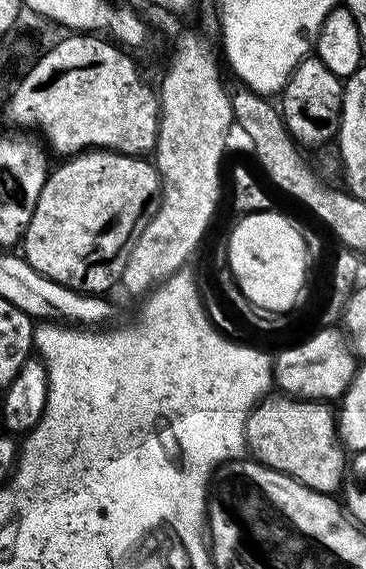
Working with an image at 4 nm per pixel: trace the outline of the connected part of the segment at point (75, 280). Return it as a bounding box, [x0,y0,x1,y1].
[23,149,145,289]

